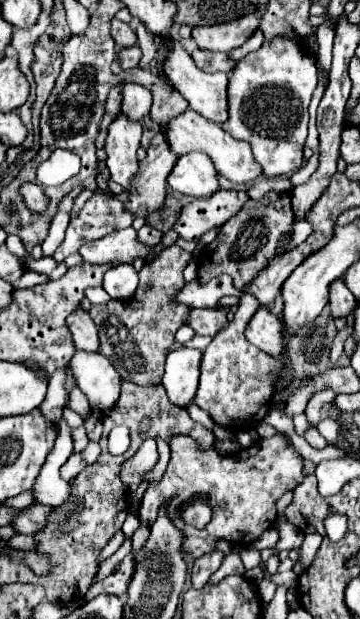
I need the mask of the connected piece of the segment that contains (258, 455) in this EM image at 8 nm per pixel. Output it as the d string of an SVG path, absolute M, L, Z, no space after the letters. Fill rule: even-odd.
M281 434L269 440L261 438L253 446L235 452L235 456L223 456L213 448L201 452L195 440L191 440L189 436L173 436L169 468L159 484L153 484L145 490L137 516L143 526L151 528L163 504L169 502L167 516L171 518L173 526L179 526L183 534L181 548L183 552L197 558L211 552L217 538L225 538L229 542L239 544L251 544L253 540L257 540L259 534L271 528L277 520L275 502L283 496L285 490L293 490L301 482L303 482L301 456L295 452L293 446L287 446ZM195 500L207 502L213 510L213 518L203 530L185 524L181 516L185 506Z

